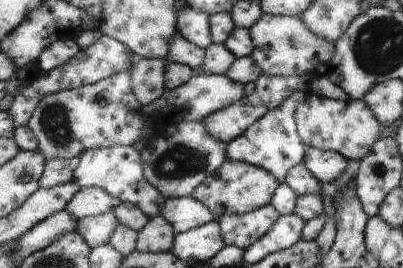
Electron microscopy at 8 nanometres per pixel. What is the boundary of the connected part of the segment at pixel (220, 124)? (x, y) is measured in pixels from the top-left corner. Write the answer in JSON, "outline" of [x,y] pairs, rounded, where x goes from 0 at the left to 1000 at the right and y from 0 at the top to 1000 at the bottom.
{"outline":[[[608,373],[583,377],[561,403],[541,410],[536,425],[516,433],[506,455],[516,485],[536,507],[536,522],[548,522],[566,537],[613,493],[623,466],[663,425],[663,399],[628,396]]]}

